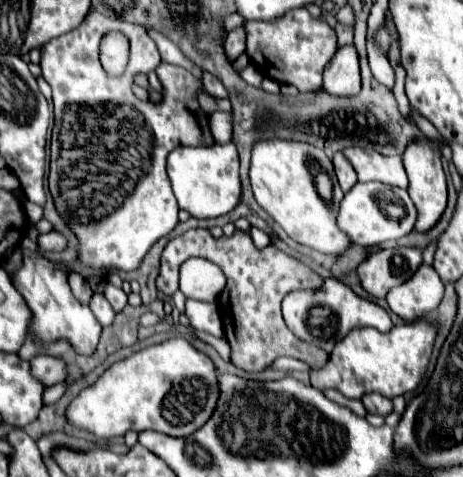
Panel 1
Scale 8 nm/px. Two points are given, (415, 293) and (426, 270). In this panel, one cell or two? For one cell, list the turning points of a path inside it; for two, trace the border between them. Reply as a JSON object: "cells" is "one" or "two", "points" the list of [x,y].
{"cells":"one","points":[[418,280]]}

